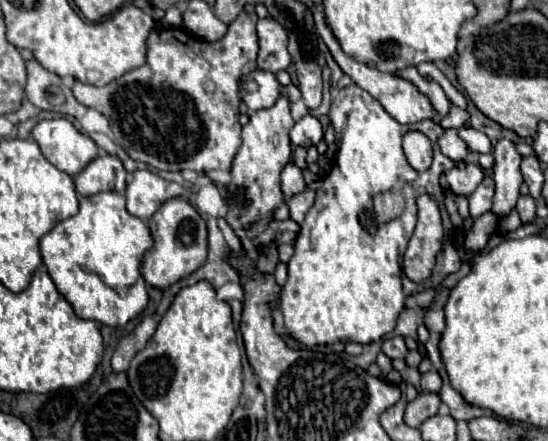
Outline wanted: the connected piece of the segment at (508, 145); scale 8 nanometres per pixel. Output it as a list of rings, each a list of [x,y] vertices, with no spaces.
[[[500,139],[494,147],[494,183],[496,193],[492,201],[492,213],[498,219],[508,217],[508,213],[516,207],[516,199],[520,197],[520,155],[514,149],[514,143],[508,139]]]

